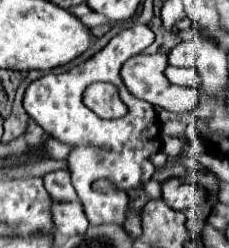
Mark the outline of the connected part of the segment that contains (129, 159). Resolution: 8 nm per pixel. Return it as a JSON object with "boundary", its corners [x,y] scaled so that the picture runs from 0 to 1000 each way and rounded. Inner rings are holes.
{"boundary":[[[590,97],[572,113],[528,121],[511,145],[476,161],[476,177],[432,202],[415,226],[397,226],[380,250],[319,266],[293,290],[266,298],[205,298],[153,331],[109,371],[109,444],[118,460],[231,556],[319,581],[336,605],[301,621],[301,685],[319,758],[336,766],[336,790],[362,823],[362,847],[397,903],[537,903],[555,871],[555,823],[563,758],[624,750],[659,702],[677,694],[677,669],[651,653],[651,637],[694,613],[703,565],[694,565],[694,484],[677,460],[677,435],[633,411],[598,403],[537,339],[520,282],[528,266],[590,218],[616,218],[659,169],[677,161],[677,137],[633,97]],[[406,331],[485,331],[520,347],[528,403],[555,419],[563,460],[528,484],[441,484],[415,468],[354,403],[362,363]],[[284,500],[310,500],[301,524],[284,524]],[[459,718],[493,742],[493,766],[476,774],[415,774],[406,734]]]}

